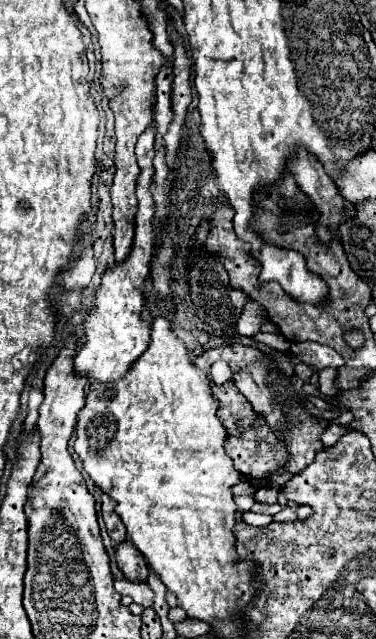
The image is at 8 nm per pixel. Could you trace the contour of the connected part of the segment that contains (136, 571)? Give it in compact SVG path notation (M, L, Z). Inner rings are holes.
M124 540L122 544L116 544L116 564L124 572L128 580L146 580L148 568L144 556L140 556L140 550L134 548L130 540Z

